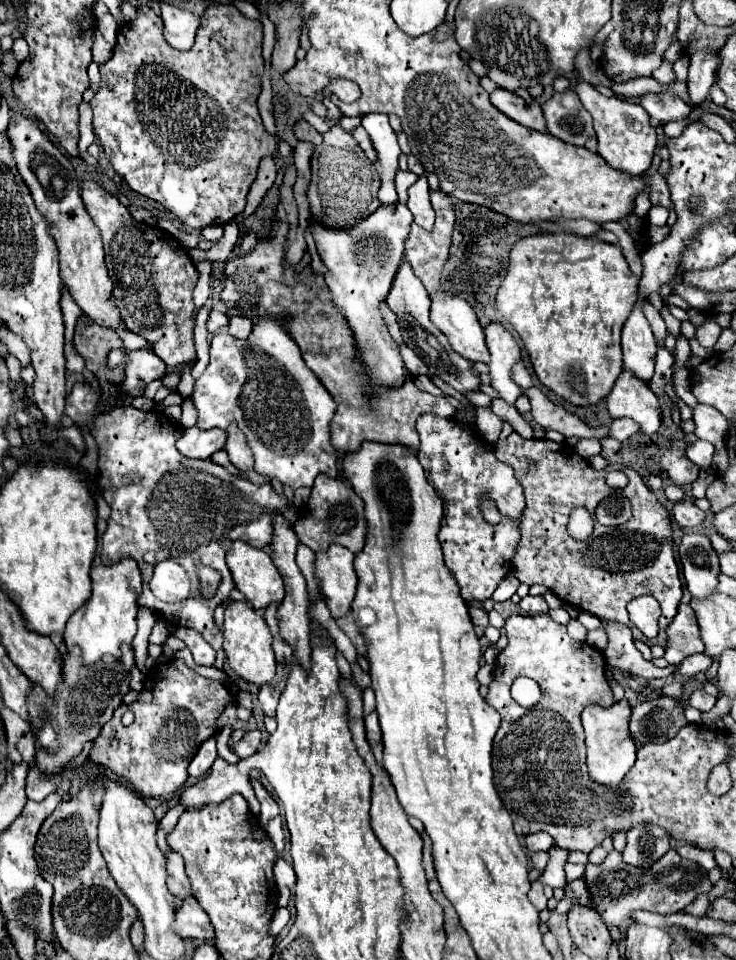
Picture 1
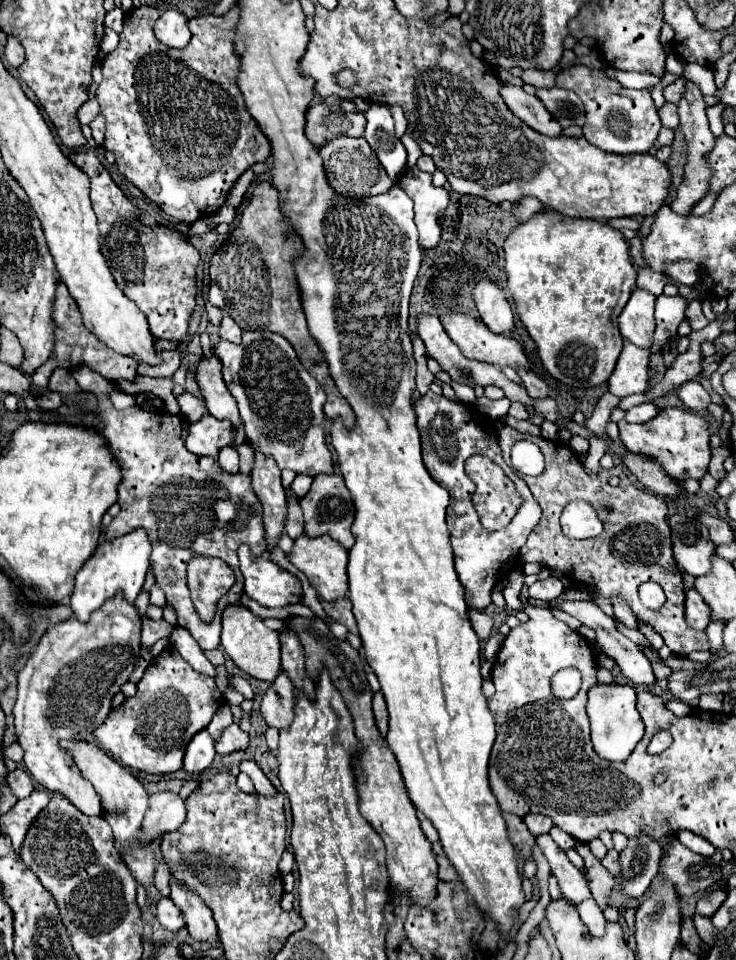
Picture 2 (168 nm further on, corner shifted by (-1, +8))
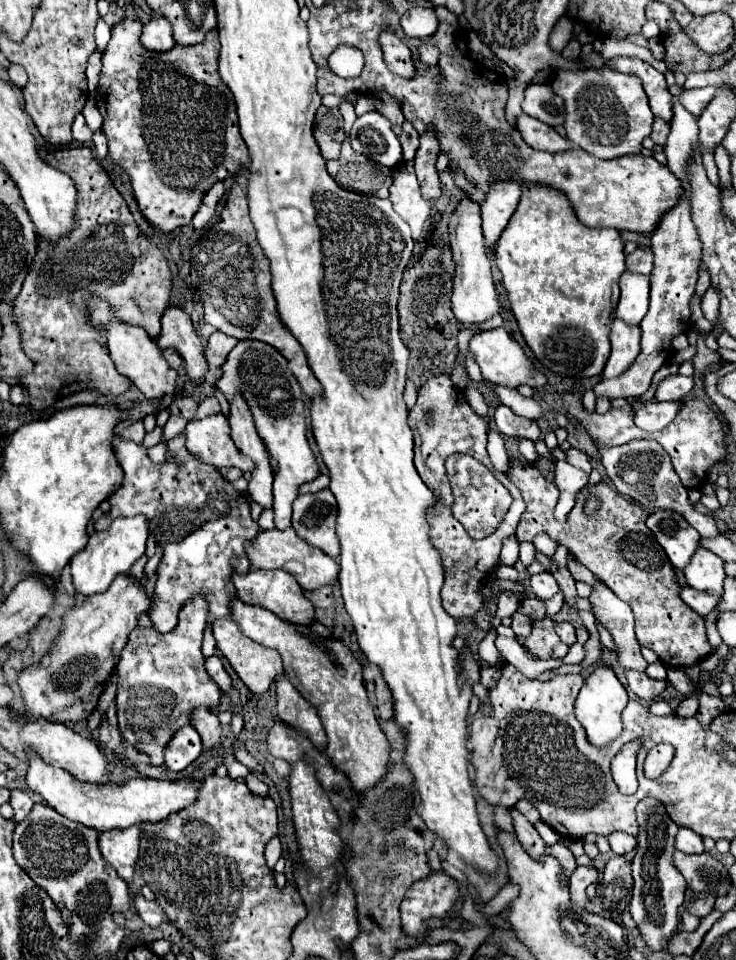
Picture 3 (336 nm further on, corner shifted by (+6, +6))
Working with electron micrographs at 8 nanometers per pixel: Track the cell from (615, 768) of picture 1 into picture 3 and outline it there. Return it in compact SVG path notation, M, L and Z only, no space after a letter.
M598 667L582 685L580 695L576 699L576 707L574 713L578 717L578 721L582 723L582 727L586 729L588 741L594 747L608 747L616 737L622 735L622 711L628 703L628 693L624 689L624 685L618 681L618 677L614 675L614 671L610 667Z

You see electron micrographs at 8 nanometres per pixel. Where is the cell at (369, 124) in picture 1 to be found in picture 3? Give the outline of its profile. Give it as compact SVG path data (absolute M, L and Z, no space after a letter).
M378 111L358 117L350 131L352 147L384 167L398 167L404 161L402 147L390 127L392 123Z

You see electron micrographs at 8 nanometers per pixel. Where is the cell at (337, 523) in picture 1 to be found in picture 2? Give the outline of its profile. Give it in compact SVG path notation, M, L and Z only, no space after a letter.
M317 475L313 479L311 491L299 501L303 515L305 515L305 535L309 537L321 537L329 535L335 541L339 541L345 549L351 549L355 543L355 537L351 533L351 523L355 517L355 507L351 503L351 495L345 487L345 481L341 475Z

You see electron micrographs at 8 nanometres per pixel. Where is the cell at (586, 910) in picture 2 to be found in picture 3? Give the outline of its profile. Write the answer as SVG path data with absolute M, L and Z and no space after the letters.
M578 867L572 873L572 877L570 877L570 899L572 899L572 903L586 907L586 903L588 903L586 887L592 881L598 881L598 873L594 867Z

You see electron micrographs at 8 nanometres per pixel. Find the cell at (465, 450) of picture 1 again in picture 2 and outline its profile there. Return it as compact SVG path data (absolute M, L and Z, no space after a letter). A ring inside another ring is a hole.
M427 391L419 401L415 401L415 411L417 427L421 433L423 463L429 475L451 495L451 505L447 507L447 525L451 531L451 545L455 553L455 571L461 585L465 587L465 601L469 609L483 611L491 603L491 591L495 583L503 583L515 569L521 545L527 541L531 529L539 523L541 507L537 505L527 483L503 461L501 447L497 443L497 427L489 417L481 415L471 405L447 399L445 395L435 395L431 391ZM475 453L499 461L499 467L507 473L507 477L515 483L515 487L525 499L515 519L505 529L487 531L477 519L477 511L471 503L471 479L465 475L463 469L465 459Z

